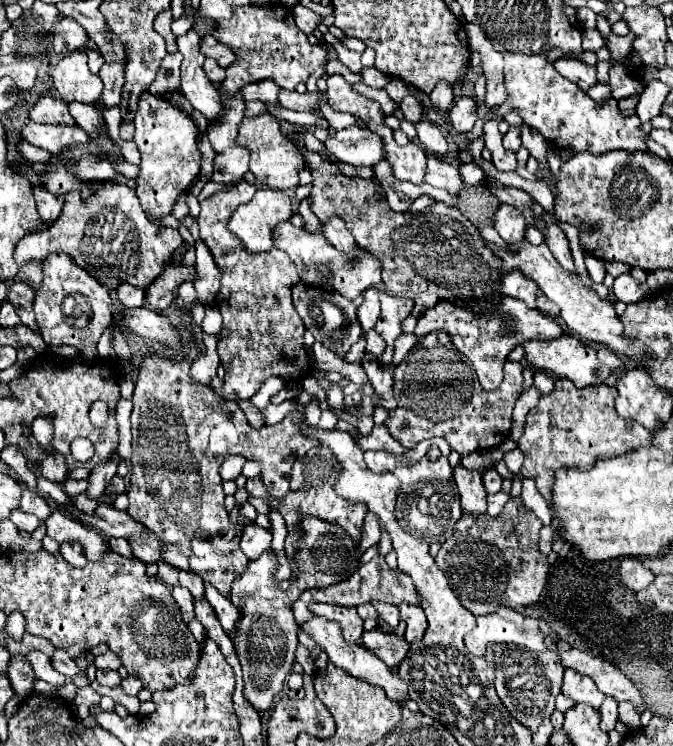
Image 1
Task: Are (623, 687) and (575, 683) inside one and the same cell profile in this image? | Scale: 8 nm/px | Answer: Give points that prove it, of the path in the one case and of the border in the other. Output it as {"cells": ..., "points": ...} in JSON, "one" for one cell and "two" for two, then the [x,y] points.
{"cells":"two","points":[[565,668],[575,669],[578,673],[590,677],[596,684],[596,687],[607,698]]}

